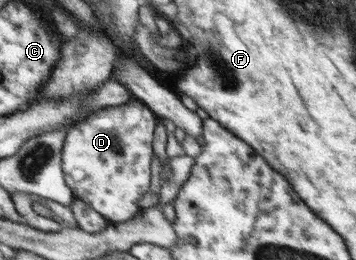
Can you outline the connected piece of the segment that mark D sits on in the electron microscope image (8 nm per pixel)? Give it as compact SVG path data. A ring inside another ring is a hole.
M137 98L117 107L99 109L69 127L62 152L62 171L74 196L89 204L110 224L128 221L139 213L139 199L150 190L152 148L157 116Z

